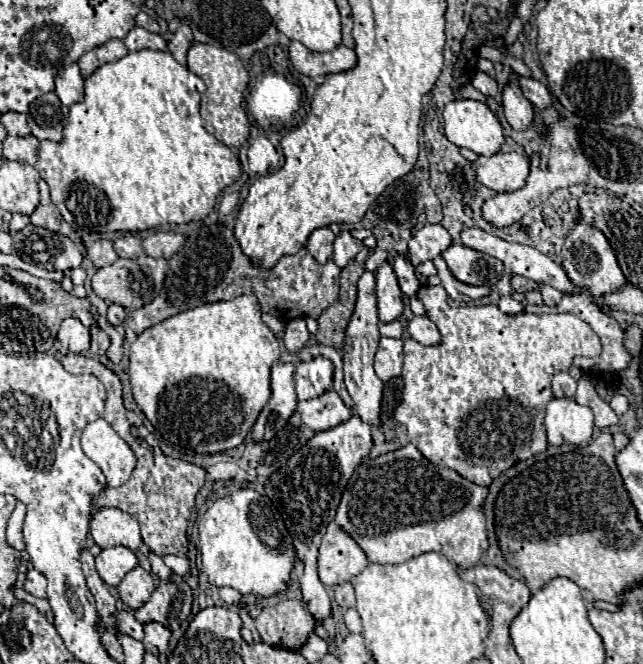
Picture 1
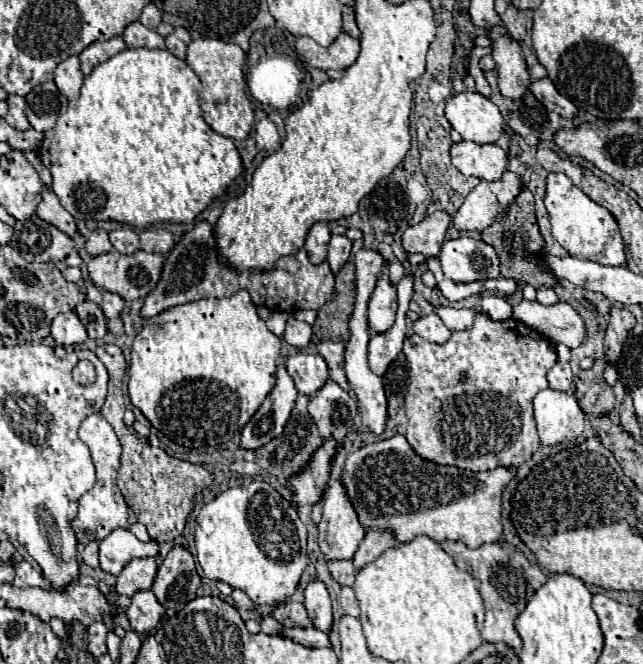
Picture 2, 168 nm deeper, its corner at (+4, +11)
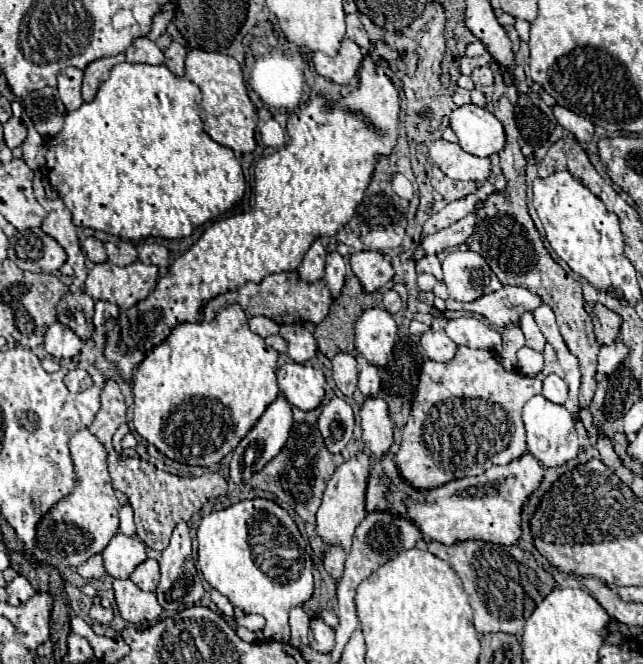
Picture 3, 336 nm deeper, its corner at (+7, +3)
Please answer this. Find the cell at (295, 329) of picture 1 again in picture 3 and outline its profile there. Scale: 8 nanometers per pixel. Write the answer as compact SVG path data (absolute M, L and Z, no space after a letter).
M303 324L281 326L279 336L287 342L287 346L289 346L287 354L293 362L307 362L307 360L315 358L317 342L315 342L313 334Z

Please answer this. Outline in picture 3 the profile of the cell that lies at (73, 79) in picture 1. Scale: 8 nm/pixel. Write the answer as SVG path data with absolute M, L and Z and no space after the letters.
M65 68L61 74L59 74L59 84L57 84L57 90L59 90L59 96L67 108L67 112L71 110L77 110L83 100L81 100L81 82L83 82L83 70L79 68Z

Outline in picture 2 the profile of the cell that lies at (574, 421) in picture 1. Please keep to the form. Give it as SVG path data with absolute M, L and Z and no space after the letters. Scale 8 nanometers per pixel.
M540 390L534 398L534 416L542 444L572 440L584 432L584 412L570 392Z

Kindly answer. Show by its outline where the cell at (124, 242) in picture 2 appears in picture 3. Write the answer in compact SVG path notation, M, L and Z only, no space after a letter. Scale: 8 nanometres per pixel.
M113 240L105 244L107 254L109 254L109 262L117 264L117 266L129 266L137 260L137 250L133 242L127 240Z

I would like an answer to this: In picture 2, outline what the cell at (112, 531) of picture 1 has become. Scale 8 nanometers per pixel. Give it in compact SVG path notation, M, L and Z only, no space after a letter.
M100 412L90 414L82 424L80 424L80 440L86 442L86 446L92 452L92 462L96 466L96 484L90 492L86 492L80 498L78 504L78 516L72 522L74 530L76 530L76 538L80 544L88 544L92 540L100 542L102 538L106 538L112 530L116 528L126 528L128 526L128 506L120 494L120 490L116 488L116 474L120 470L120 456L122 456L122 446L118 442L118 436L114 434L112 426L104 420L104 416Z

